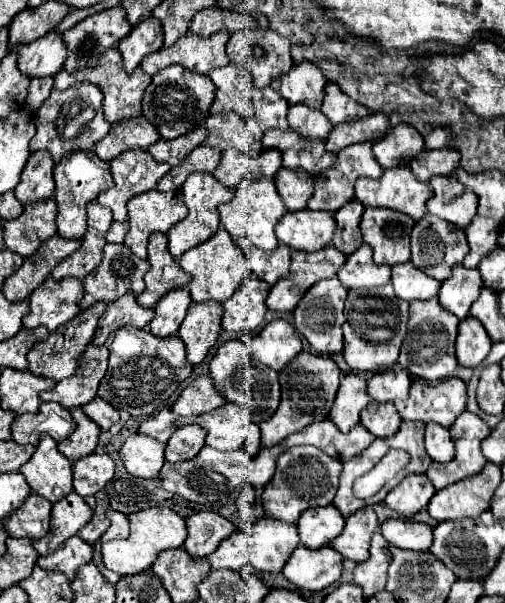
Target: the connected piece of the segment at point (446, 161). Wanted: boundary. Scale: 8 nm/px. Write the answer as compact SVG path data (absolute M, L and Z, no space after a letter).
M444 147L434 151L422 151L410 161L412 173L420 177L420 181L430 181L434 175L452 175L458 167L460 153L456 147Z

